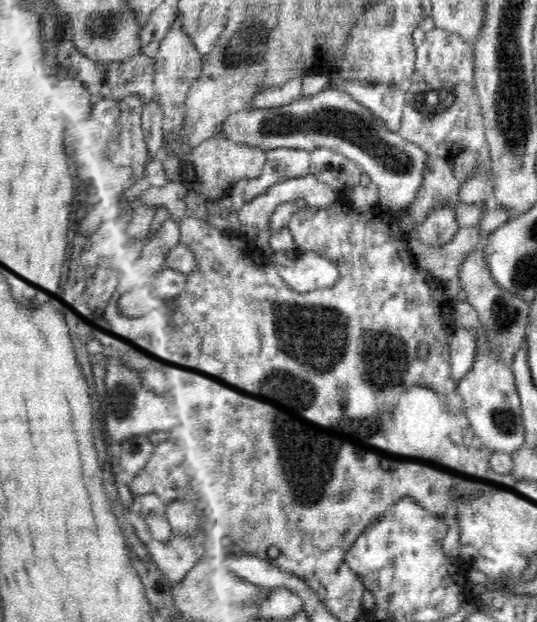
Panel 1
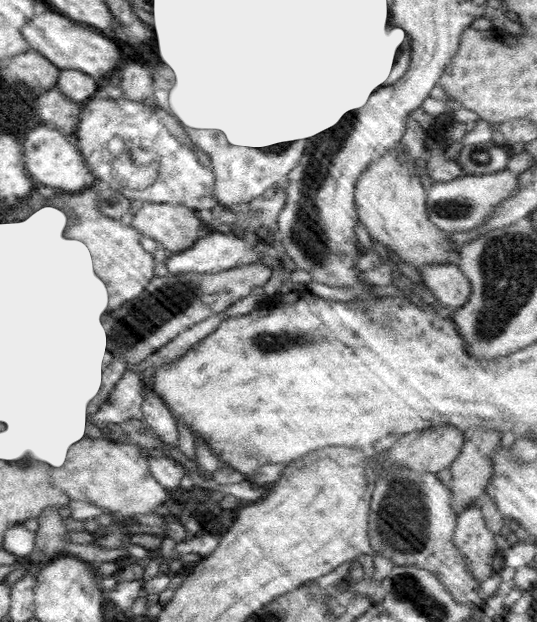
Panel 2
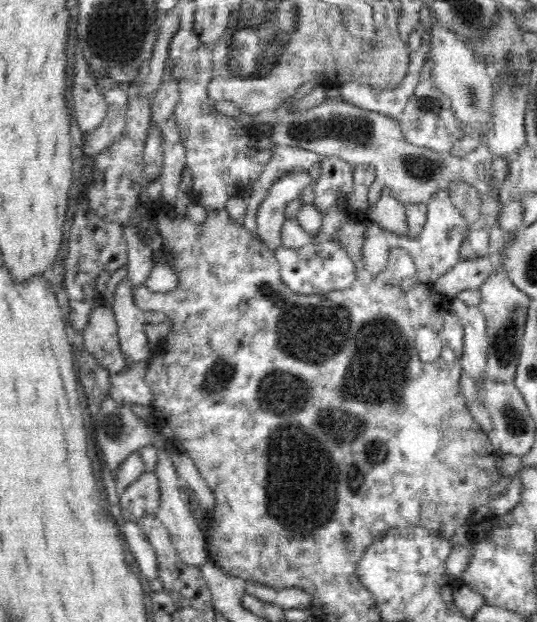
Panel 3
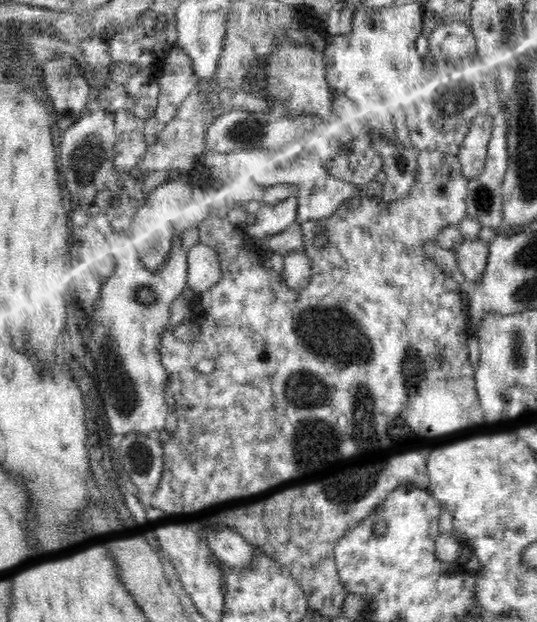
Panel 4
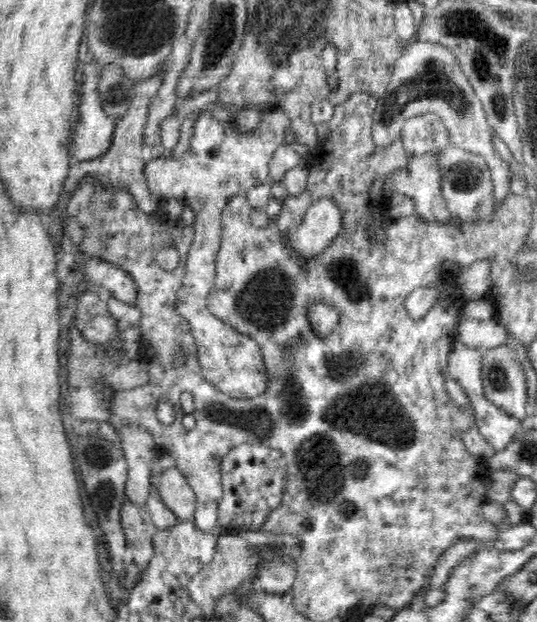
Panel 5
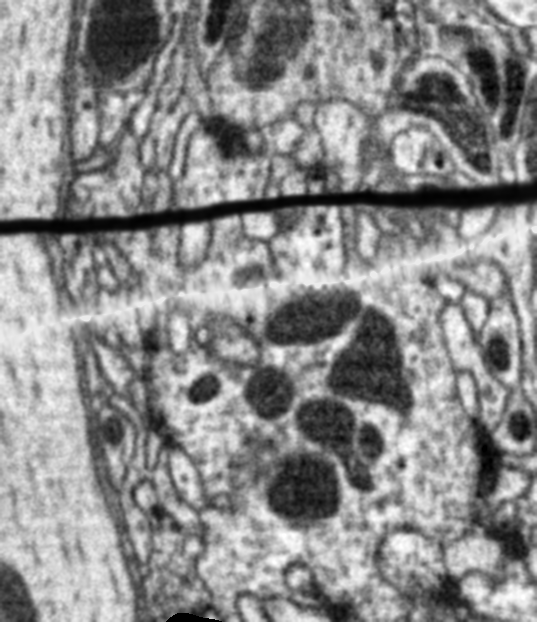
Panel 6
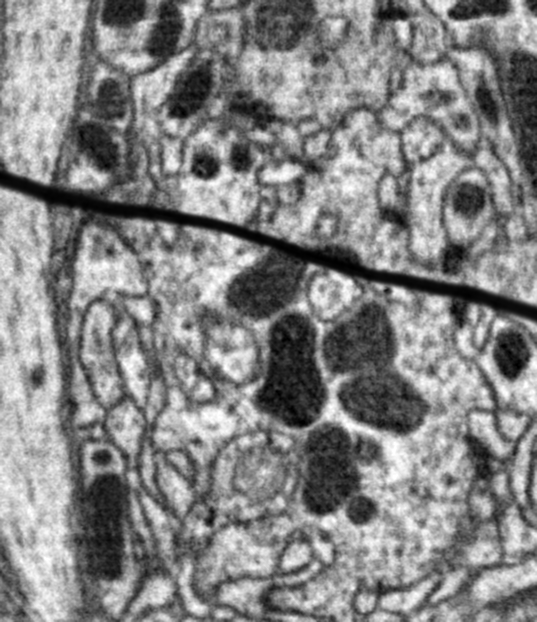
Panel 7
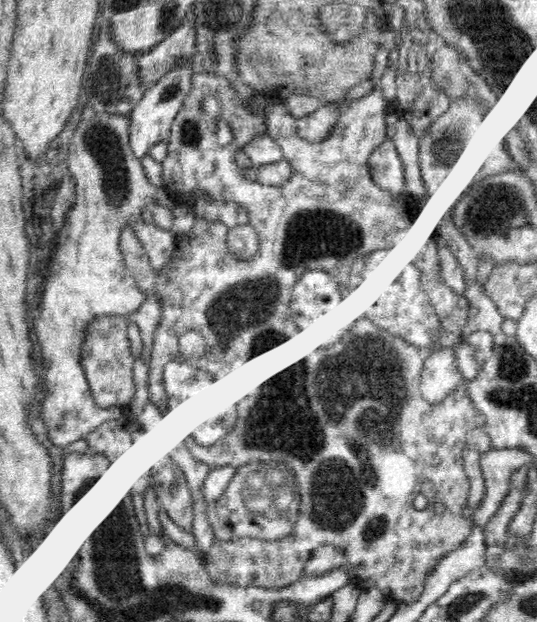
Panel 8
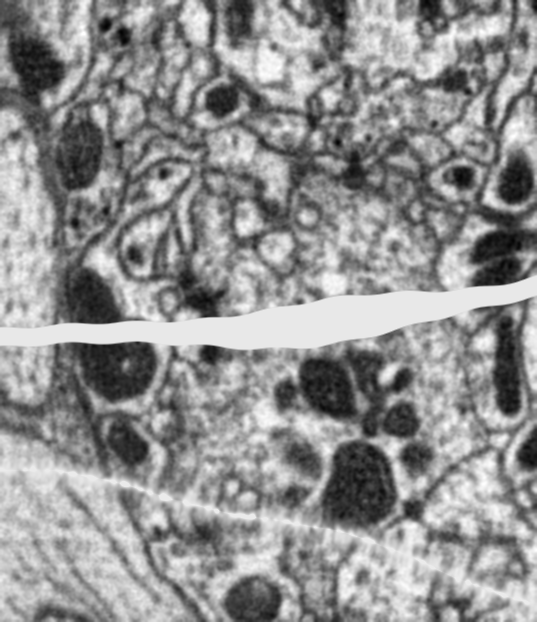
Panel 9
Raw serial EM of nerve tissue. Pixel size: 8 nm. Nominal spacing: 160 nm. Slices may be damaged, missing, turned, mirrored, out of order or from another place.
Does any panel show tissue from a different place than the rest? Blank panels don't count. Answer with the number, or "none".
2

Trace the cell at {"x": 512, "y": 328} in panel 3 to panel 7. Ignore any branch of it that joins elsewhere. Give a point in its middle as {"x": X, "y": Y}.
{"x": 513, "y": 363}

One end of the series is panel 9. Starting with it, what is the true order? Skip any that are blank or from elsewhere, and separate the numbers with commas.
9, 4, 1, 3, 6, 5, 7, 8

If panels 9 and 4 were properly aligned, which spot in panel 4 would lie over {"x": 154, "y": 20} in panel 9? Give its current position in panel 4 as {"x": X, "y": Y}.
{"x": 157, "y": 52}

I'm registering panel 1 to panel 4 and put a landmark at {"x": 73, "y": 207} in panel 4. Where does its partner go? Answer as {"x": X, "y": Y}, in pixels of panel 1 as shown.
{"x": 77, "y": 210}

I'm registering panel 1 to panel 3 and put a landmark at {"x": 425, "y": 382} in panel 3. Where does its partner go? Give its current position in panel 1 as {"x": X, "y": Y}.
{"x": 418, "y": 390}

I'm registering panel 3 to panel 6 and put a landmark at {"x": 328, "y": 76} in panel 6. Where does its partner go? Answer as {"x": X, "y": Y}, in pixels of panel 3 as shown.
{"x": 331, "y": 64}

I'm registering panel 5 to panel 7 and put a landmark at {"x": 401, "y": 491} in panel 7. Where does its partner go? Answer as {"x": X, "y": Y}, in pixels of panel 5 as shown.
{"x": 390, "y": 504}

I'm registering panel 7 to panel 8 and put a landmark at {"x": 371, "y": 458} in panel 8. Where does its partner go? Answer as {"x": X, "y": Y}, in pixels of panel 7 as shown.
{"x": 367, "y": 439}

